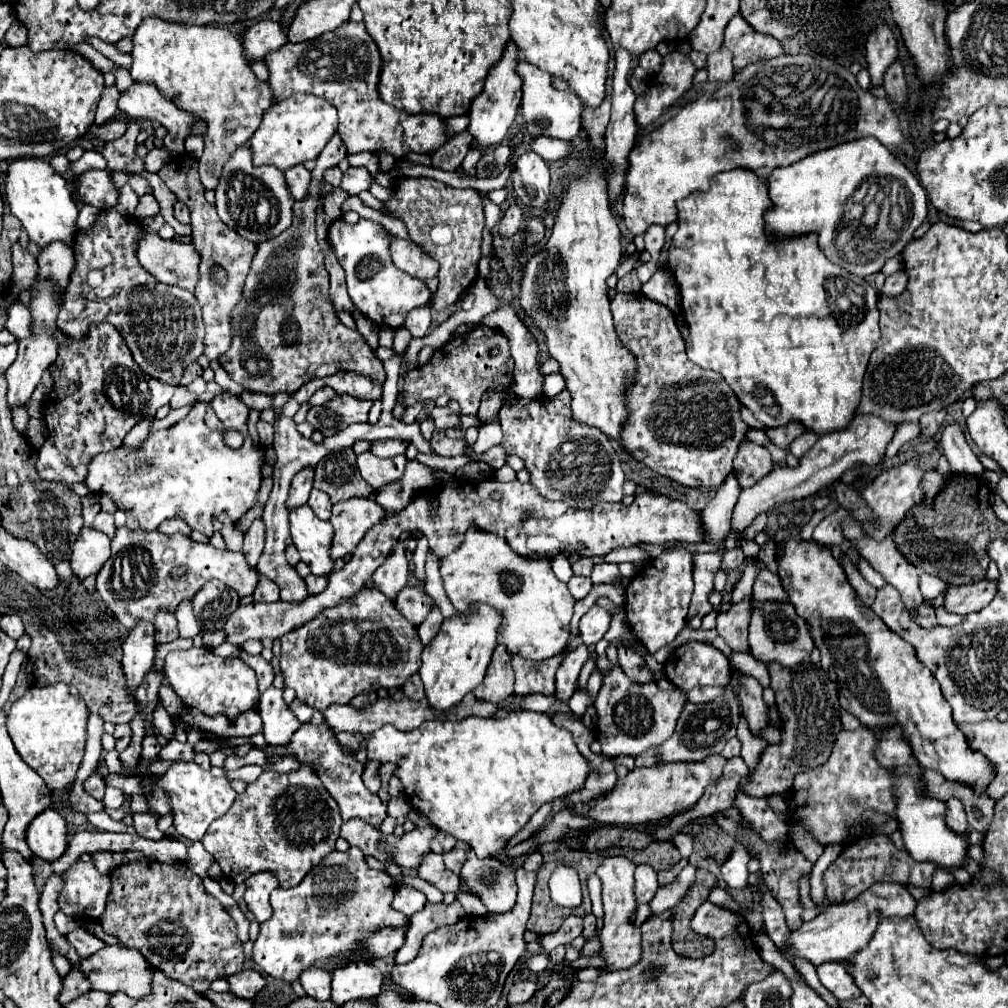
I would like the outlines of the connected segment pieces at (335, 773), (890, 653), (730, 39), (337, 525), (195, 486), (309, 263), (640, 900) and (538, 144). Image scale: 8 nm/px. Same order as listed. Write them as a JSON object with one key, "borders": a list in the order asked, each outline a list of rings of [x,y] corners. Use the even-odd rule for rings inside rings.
{"borders":[[[[304,723],[300,725],[300,729],[292,735],[292,741],[290,745],[286,747],[268,747],[266,749],[268,753],[276,751],[280,755],[284,753],[294,753],[298,761],[302,763],[312,763],[316,767],[316,775],[322,779],[322,783],[328,787],[328,793],[336,799],[338,807],[340,807],[340,813],[342,813],[342,819],[348,821],[352,819],[356,813],[362,813],[362,811],[386,811],[386,807],[382,805],[382,801],[378,799],[378,795],[372,795],[364,783],[362,783],[362,771],[364,771],[364,765],[358,763],[356,759],[352,759],[350,755],[344,755],[336,743],[336,737],[334,733],[330,731],[330,727],[326,727],[324,723],[322,725],[314,725],[314,723]]],[[[788,537],[778,543],[778,549],[780,555],[776,561],[782,587],[788,593],[788,601],[796,607],[798,615],[808,623],[812,639],[822,653],[822,669],[838,685],[842,707],[856,715],[858,721],[870,729],[900,723],[912,745],[914,757],[924,769],[932,769],[944,775],[948,781],[962,783],[970,787],[976,795],[984,795],[986,787],[990,785],[990,779],[994,779],[994,767],[986,757],[982,757],[980,751],[970,751],[966,735],[958,729],[958,725],[952,719],[950,703],[946,703],[940,691],[940,683],[934,679],[930,669],[926,669],[926,665],[918,663],[914,647],[910,647],[910,643],[894,635],[882,623],[882,619],[878,619],[878,615],[874,615],[874,611],[858,599],[858,595],[846,579],[844,569],[834,559],[828,547],[818,547],[818,543],[814,543],[812,539],[804,541]]],[[[740,13],[734,15],[732,21],[728,23],[724,45],[732,51],[736,69],[742,69],[748,63],[754,63],[760,59],[774,59],[784,55],[782,43],[778,39],[772,39],[772,35],[754,31]]],[[[352,497],[336,503],[330,515],[330,523],[334,527],[330,557],[338,561],[354,553],[354,547],[360,543],[366,531],[370,531],[370,527],[380,523],[382,515],[382,507],[368,497]]],[[[222,393],[210,403],[196,403],[182,421],[170,429],[152,431],[140,447],[122,445],[118,451],[96,455],[84,483],[90,493],[100,497],[106,495],[120,511],[134,515],[144,531],[156,531],[162,521],[180,517],[190,529],[212,535],[212,519],[224,525],[238,523],[238,519],[256,505],[256,493],[262,483],[260,467],[264,463],[264,451],[254,447],[248,437],[246,419],[248,407],[230,393]],[[208,405],[218,413],[224,427],[244,435],[244,445],[240,449],[230,449],[224,445],[222,431],[212,431],[204,425]]],[[[334,133],[316,159],[310,195],[302,203],[294,203],[292,227],[274,239],[258,243],[252,269],[244,283],[242,301],[234,307],[234,313],[240,313],[240,321],[244,321],[248,313],[256,313],[254,327],[250,329],[248,325],[246,339],[234,335],[230,351],[218,359],[232,381],[240,383],[246,391],[290,395],[310,379],[328,377],[338,371],[366,375],[378,385],[386,379],[382,361],[374,357],[366,339],[358,331],[342,325],[336,317],[336,309],[328,297],[328,271],[316,243],[314,221],[322,173],[328,167],[336,167],[346,155],[344,143],[338,139],[338,133]]],[[[638,865],[635,869],[634,878],[637,905],[650,903],[650,899],[654,897],[656,889],[658,889],[656,871],[650,865]]],[[[536,137],[532,139],[532,151],[536,151],[544,161],[556,161],[570,155],[574,149],[568,141],[550,139],[550,137]]]]}

